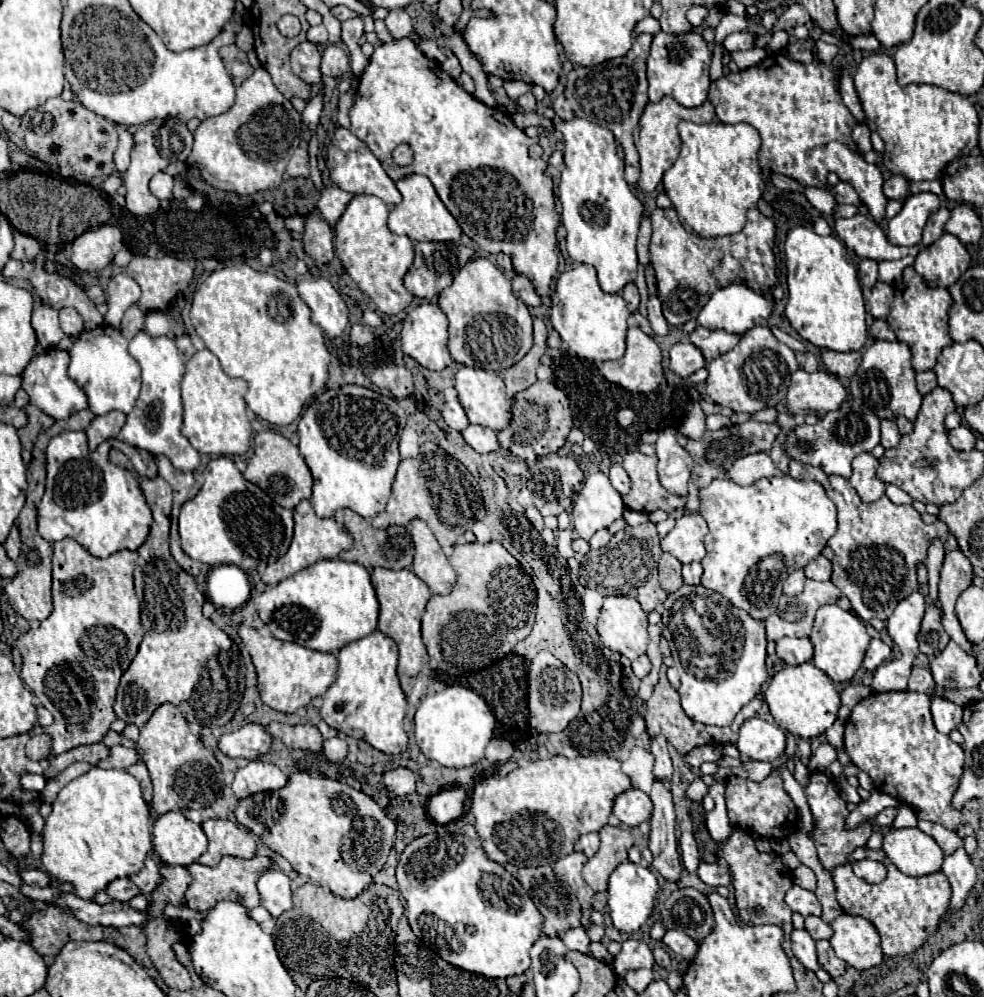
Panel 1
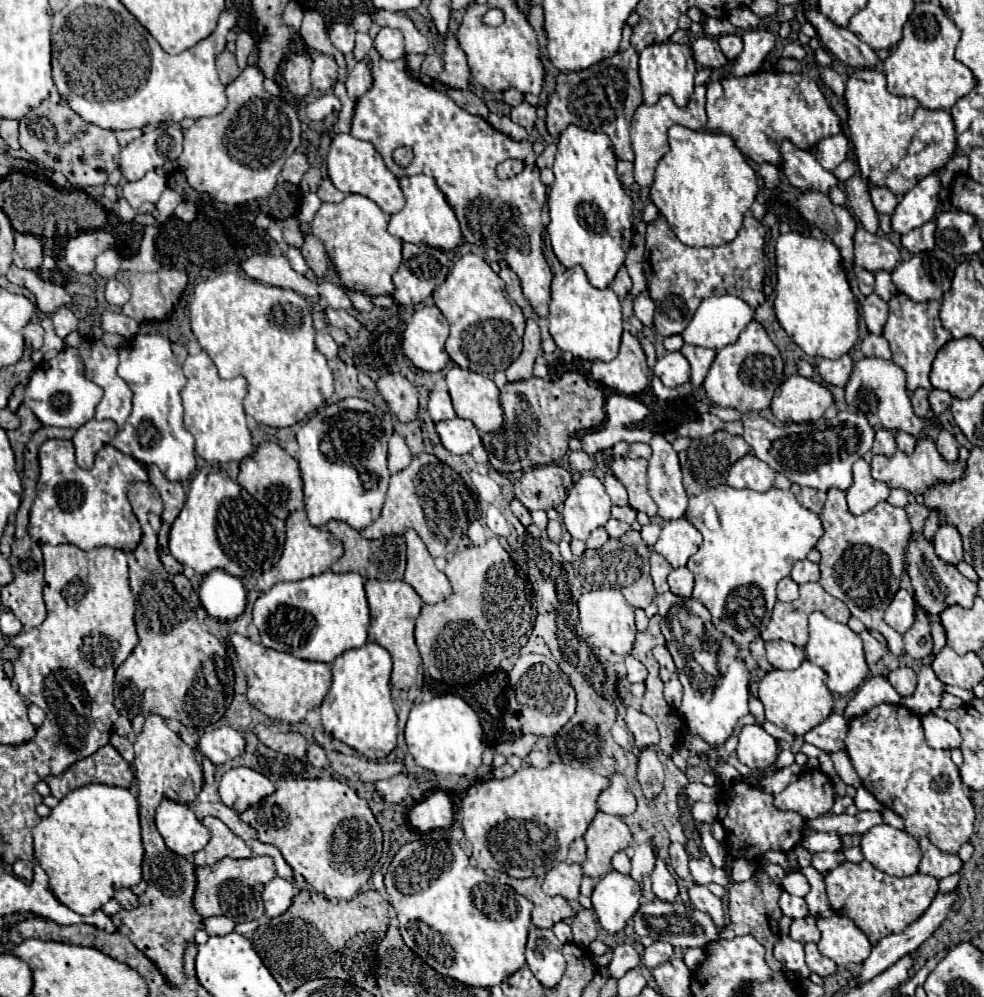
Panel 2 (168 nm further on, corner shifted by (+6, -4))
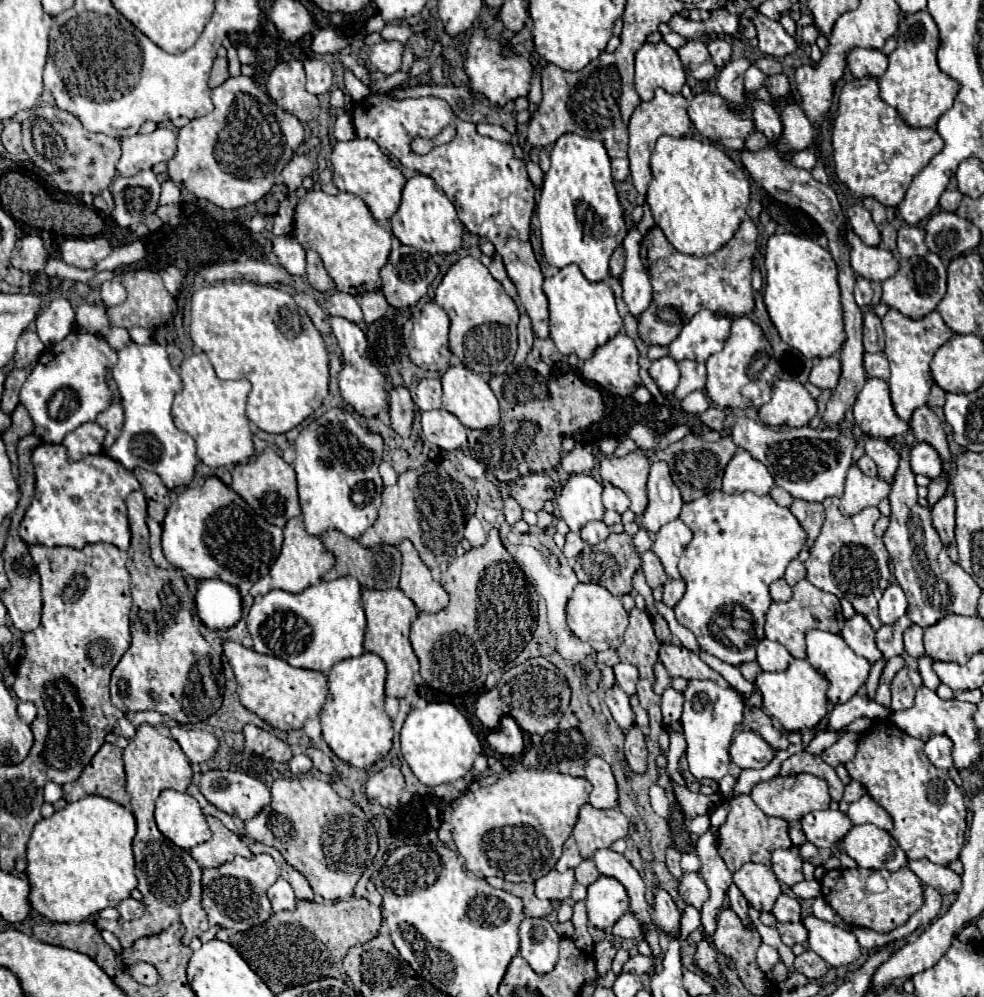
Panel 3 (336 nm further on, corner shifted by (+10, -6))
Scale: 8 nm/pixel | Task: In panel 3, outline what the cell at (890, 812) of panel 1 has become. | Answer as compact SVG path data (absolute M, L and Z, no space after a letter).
M821 810L809 812L801 820L801 828L807 842L815 844L817 848L831 848L853 828L853 824L841 810Z

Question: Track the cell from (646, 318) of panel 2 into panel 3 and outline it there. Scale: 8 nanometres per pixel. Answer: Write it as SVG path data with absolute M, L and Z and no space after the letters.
M629 230L623 240L627 262L619 280L623 286L623 300L633 316L639 316L651 304L651 282L639 260L639 244L641 234L637 230Z

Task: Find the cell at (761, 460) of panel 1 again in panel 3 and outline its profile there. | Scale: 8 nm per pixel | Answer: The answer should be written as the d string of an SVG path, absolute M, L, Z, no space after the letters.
M739 450L725 468L723 492L727 494L741 494L749 490L757 496L765 496L771 492L771 488L773 476L769 470L745 450Z

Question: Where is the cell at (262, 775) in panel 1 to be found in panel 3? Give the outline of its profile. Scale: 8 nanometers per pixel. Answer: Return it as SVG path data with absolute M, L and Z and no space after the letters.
M209 770L199 782L201 794L217 810L249 820L271 802L269 788L245 772Z

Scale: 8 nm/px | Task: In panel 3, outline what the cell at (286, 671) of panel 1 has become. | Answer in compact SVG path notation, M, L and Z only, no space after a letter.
M223 642L225 656L237 678L237 694L241 704L261 720L279 730L303 728L305 720L317 718L327 698L327 676L315 670L293 668L275 656L263 656L237 642Z

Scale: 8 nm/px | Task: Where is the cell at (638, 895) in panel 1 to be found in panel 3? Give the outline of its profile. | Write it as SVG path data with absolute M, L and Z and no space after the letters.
M599 876L587 888L587 916L599 928L611 928L629 910L629 898L623 884L609 876Z

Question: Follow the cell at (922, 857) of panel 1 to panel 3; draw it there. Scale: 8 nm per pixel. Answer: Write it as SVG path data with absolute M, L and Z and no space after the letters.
M861 824L861 826L853 826L845 836L843 836L843 848L845 852L861 866L861 868L869 868L869 870L899 870L907 864L907 856L905 852L899 848L899 844L893 840L893 836L873 824Z

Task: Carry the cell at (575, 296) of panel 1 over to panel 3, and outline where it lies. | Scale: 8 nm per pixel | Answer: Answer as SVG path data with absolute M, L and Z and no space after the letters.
M569 264L561 268L559 274L545 278L543 292L549 300L551 340L565 356L577 354L581 360L587 360L597 346L609 342L623 326L623 318L615 306L613 290L605 282L589 282L577 264Z

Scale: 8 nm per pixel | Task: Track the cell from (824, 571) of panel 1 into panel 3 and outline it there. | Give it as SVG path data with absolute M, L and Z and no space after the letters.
M793 560L789 566L787 566L787 570L785 570L785 582L789 584L789 586L795 586L799 580L803 580L807 576L807 570L805 570L805 566L803 566L803 562L799 562L799 560Z

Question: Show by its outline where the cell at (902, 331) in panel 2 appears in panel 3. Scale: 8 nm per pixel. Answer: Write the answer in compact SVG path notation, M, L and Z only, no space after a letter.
M889 310L883 318L883 330L885 330L885 356L891 366L889 388L891 388L893 410L903 422L909 422L911 414L917 408L927 404L929 390L933 384L929 362L933 354L953 336L953 330L943 322L937 310L933 310L921 320L911 320L911 318L905 318L897 310Z

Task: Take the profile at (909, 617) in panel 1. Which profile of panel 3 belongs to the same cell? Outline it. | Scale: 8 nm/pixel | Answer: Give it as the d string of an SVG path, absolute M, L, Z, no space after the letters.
M891 584L879 600L879 618L883 624L897 622L907 610L907 598L899 584Z

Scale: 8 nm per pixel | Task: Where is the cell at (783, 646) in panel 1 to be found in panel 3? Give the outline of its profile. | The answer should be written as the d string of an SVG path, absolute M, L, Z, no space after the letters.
M761 640L759 646L757 646L757 662L763 670L769 670L769 672L783 672L789 662L791 662L791 654L789 650L779 644L779 642L773 642L773 640Z

